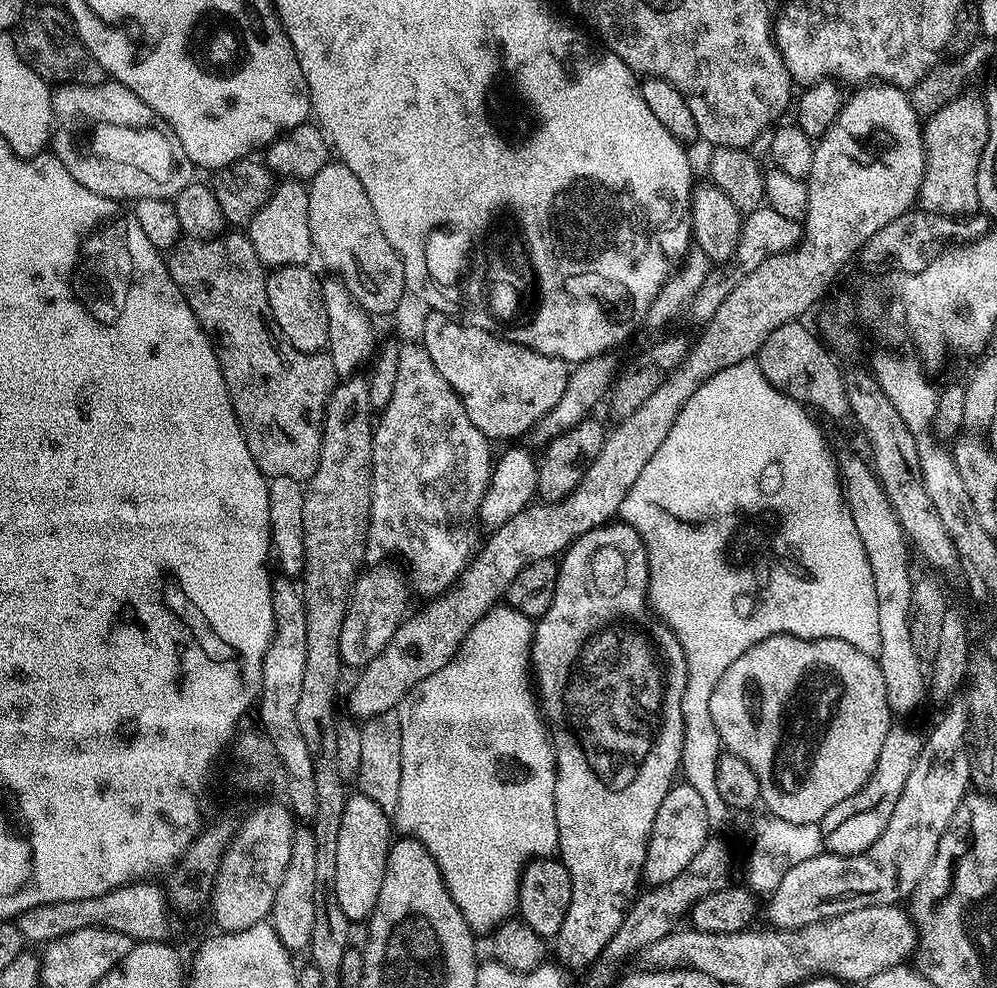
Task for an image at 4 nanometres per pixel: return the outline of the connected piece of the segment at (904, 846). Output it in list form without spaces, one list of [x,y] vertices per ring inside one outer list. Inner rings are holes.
[[[953,699],[943,712],[944,717],[933,726],[932,733],[923,737],[914,770],[906,778],[906,790],[902,790],[902,798],[894,805],[886,830],[858,854],[840,856],[824,850],[788,870],[768,898],[768,920],[773,929],[789,932],[862,907],[899,905],[925,883],[924,875],[940,848],[940,839],[951,826],[956,811],[961,811],[970,792],[968,784],[970,788],[974,780],[967,703]]]

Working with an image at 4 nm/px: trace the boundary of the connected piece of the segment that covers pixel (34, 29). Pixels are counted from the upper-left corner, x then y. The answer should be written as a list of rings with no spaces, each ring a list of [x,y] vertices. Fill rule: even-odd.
[[[59,3],[29,7],[14,29],[16,52],[42,79],[56,86],[66,84],[103,84],[104,67],[88,53],[76,34],[76,27]]]

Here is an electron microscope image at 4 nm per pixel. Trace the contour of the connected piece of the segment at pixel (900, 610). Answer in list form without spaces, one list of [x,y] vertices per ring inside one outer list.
[[[846,450],[837,453],[836,461],[845,500],[854,518],[855,528],[862,538],[874,578],[880,638],[880,651],[876,657],[886,680],[887,704],[895,717],[908,716],[928,696],[926,676],[925,673],[924,676],[922,674],[918,660],[920,653],[913,641],[910,626],[911,600],[915,586],[914,576],[911,576],[909,568],[910,546],[904,528],[898,522],[871,463],[865,457],[863,459]]]

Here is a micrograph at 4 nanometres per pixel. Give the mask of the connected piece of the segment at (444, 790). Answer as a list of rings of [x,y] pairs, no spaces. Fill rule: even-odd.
[[[495,606],[469,630],[459,651],[446,666],[418,682],[398,705],[401,718],[401,789],[398,791],[394,824],[401,833],[415,838],[426,846],[446,882],[452,900],[460,908],[473,933],[491,933],[517,911],[520,898],[520,874],[530,860],[548,858],[560,847],[558,826],[554,814],[554,782],[556,781],[556,754],[548,735],[546,721],[538,703],[537,693],[530,683],[530,649],[533,621],[517,608]]]

